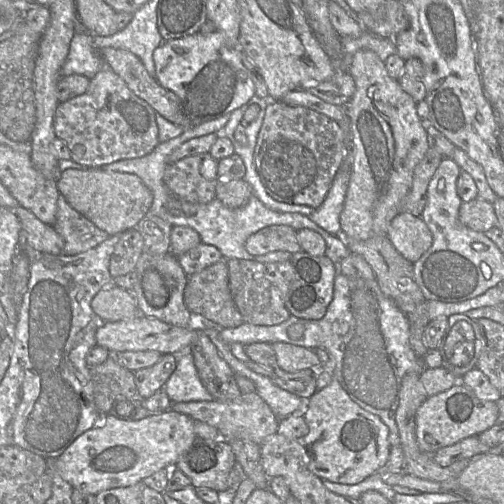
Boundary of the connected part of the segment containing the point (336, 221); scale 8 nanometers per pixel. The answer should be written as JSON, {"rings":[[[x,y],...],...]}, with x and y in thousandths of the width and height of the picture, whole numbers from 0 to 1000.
{"rings":[[[681,319],[663,351],[645,399],[613,429],[623,442],[643,456],[673,470],[683,470],[675,427],[683,411],[696,333],[698,329],[685,327]]]}

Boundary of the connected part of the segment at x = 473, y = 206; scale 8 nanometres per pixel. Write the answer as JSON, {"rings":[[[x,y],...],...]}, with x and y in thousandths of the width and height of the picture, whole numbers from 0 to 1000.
{"rings":[[[952,393],[917,401],[911,413],[911,438],[937,456],[964,462],[986,448],[980,405]]]}

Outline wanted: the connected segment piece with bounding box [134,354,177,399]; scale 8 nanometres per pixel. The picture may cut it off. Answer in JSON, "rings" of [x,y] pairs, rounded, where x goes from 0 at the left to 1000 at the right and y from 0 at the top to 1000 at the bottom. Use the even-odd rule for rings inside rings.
{"rings":[[[323,702],[310,722],[268,736],[276,784],[290,792],[319,772],[345,738],[349,724],[351,708],[345,702]]]}

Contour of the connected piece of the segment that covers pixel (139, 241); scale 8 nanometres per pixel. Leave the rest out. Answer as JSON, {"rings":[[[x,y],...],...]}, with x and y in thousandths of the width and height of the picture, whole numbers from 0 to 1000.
{"rings":[[[270,452],[240,462],[216,522],[222,554],[266,538],[284,502],[284,488],[284,470]]]}

